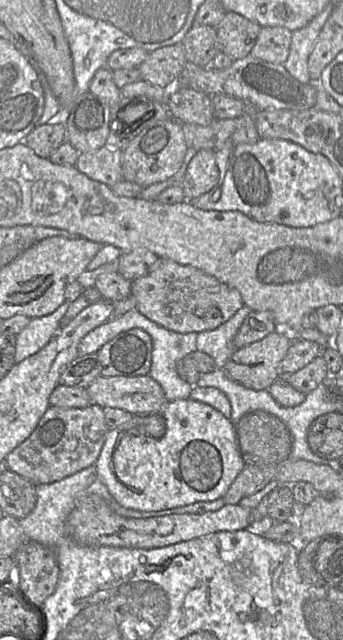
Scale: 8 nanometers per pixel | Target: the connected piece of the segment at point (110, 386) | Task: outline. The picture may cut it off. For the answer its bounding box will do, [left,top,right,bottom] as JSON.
[87,374,168,414]

